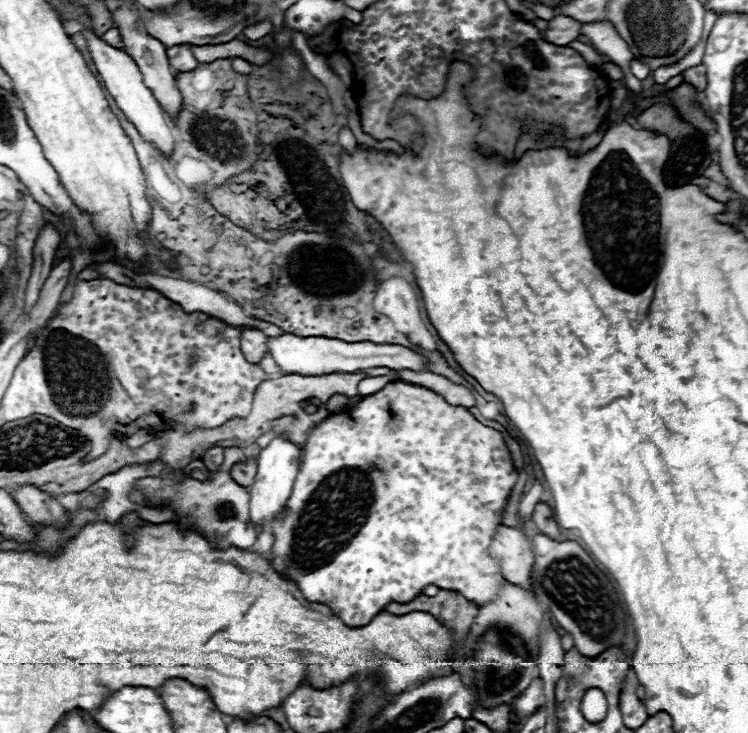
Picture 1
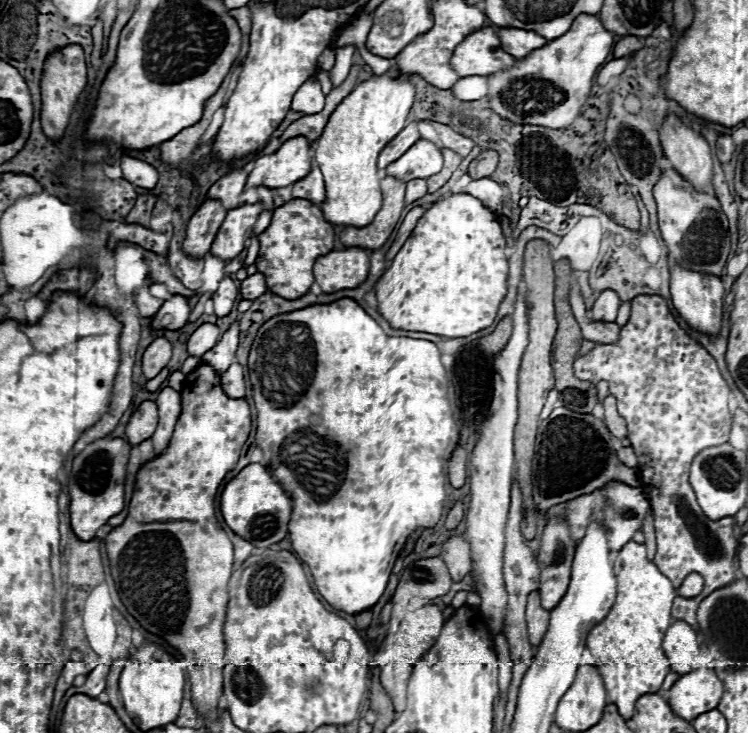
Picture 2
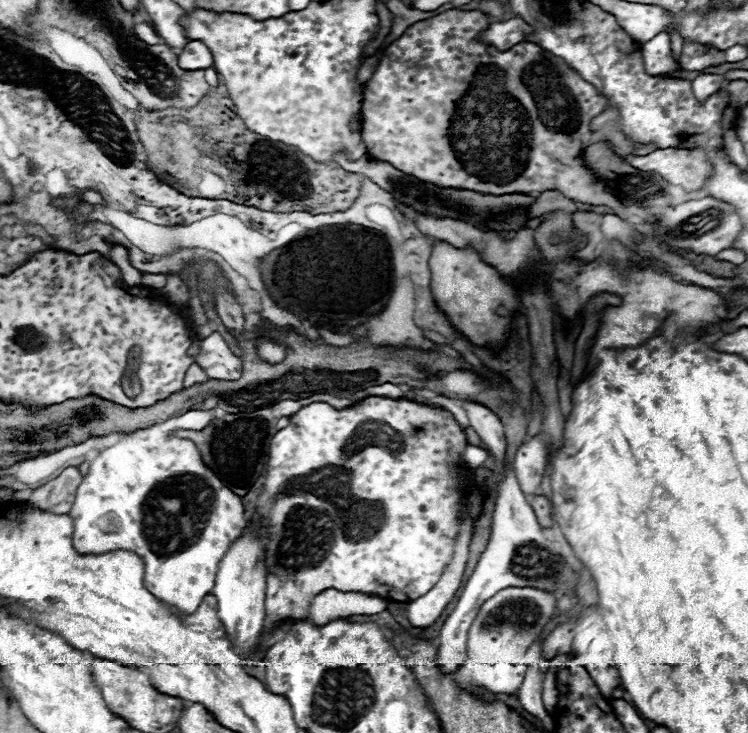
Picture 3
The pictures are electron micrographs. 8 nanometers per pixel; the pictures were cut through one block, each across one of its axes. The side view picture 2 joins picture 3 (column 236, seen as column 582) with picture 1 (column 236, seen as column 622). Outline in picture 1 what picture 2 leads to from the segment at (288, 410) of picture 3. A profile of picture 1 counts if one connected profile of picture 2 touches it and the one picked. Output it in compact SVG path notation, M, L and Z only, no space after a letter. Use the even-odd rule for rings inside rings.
M248 458L246 462L240 462L240 464L234 464L230 468L230 476L232 480L236 480L236 484L248 488L254 484L254 478L256 478L256 460L254 458Z

